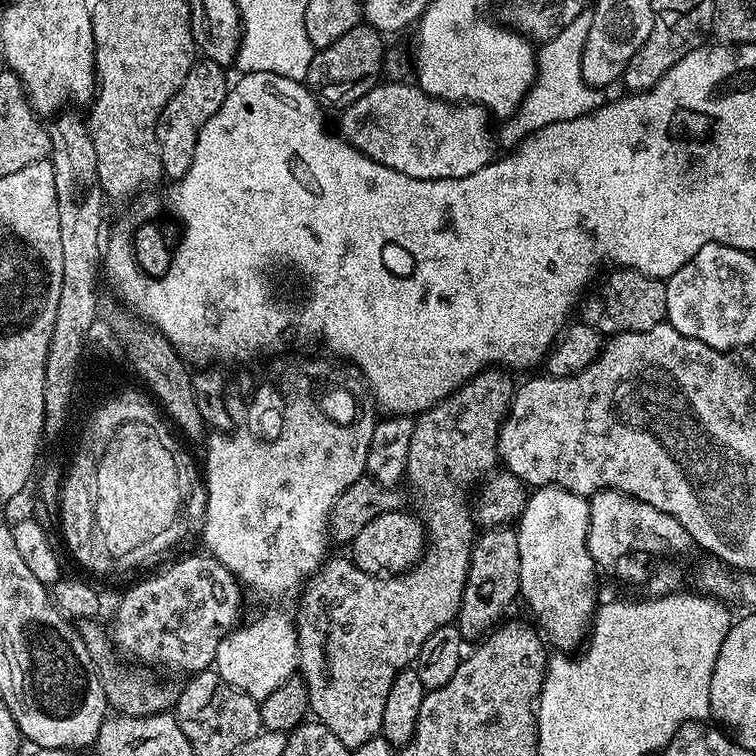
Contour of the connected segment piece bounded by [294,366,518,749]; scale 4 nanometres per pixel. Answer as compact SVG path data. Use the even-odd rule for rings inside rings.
M493 366L484 369L478 373L472 380L461 384L455 392L448 395L442 402L438 402L432 408L427 408L426 411L419 413L414 420L414 434L410 434L410 448L408 457L406 458L406 485L410 491L416 495L416 504L424 511L422 515L423 523L426 525L426 547L423 556L408 569L407 572L389 575L387 578L381 578L376 574L364 572L356 564L353 564L351 559L332 560L333 558L325 559L319 570L312 573L303 585L300 596L300 609L294 612L294 623L296 625L296 644L300 648L300 658L298 661L299 675L303 676L304 684L308 688L308 706L311 715L317 721L325 724L331 733L342 742L342 745L348 749L357 748L366 742L370 742L370 738L380 735L380 727L382 726L382 710L386 710L386 694L390 694L390 685L394 682L394 678L403 670L409 667L415 661L418 650L422 650L422 642L426 642L426 638L430 638L430 634L434 634L434 630L438 630L442 626L453 623L459 617L460 603L464 597L464 587L466 586L466 578L470 570L470 554L472 553L472 542L474 539L474 531L472 532L472 520L474 524L474 516L468 513L468 504L470 508L470 496L468 500L468 491L475 489L497 467L498 453L498 438L500 437L500 427L502 422L508 416L508 409L512 407L512 397L515 396L518 387L517 381L512 381L507 371L499 366Z

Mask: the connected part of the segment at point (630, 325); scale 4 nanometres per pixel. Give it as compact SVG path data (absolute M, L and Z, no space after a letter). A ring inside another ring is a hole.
M633 268L612 270L608 274L604 281L601 279L595 285L596 292L587 293L582 304L583 323L608 338L618 336L622 332L645 332L665 323L667 314L665 281L655 280L653 276L636 272Z

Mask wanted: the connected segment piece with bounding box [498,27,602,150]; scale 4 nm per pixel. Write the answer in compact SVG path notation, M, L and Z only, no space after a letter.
M575 27L568 28L553 40L545 40L539 45L536 54L536 80L532 89L524 95L516 108L515 116L505 119L498 128L498 144L504 150L515 149L527 136L533 136L538 130L554 122L566 122L588 112L594 112L602 103L601 93L589 86L582 78L582 50L584 32Z

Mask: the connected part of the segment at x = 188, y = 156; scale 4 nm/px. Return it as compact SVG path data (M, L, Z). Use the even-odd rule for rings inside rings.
M197 59L186 74L182 86L166 102L156 120L156 141L160 147L160 166L165 177L179 178L190 168L194 146L202 126L222 106L230 87L230 80L224 77L225 69L212 60Z

